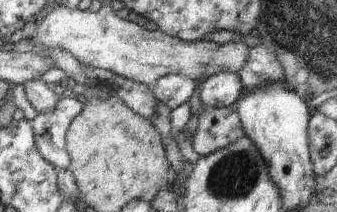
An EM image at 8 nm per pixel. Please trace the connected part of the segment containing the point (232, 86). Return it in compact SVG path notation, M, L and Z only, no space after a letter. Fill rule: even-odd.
M217 73L209 77L204 82L199 82L202 86L200 100L204 106L215 108L233 105L237 102L242 93L240 78L235 73Z

